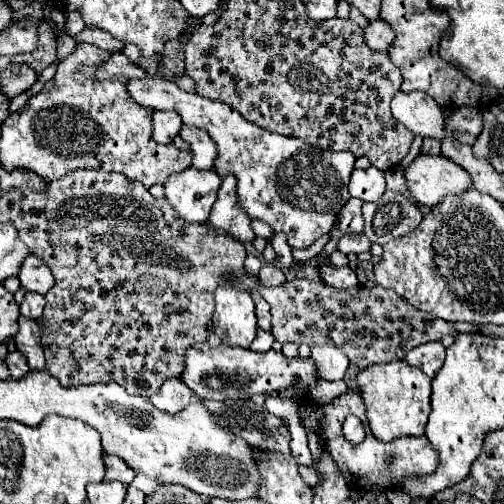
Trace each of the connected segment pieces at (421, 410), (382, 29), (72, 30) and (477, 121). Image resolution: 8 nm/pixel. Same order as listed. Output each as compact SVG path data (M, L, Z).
M394 360L376 364L358 374L358 388L364 398L372 434L380 442L392 442L402 436L424 436L430 414L430 378L414 366Z
M370 20L364 28L364 40L372 50L388 50L388 44L394 40L394 30L382 20Z
M68 10L66 12L66 32L68 34L78 34L84 28L82 14L78 10Z
M460 106L460 108L452 110L446 126L456 134L467 132L472 136L478 136L480 128L482 128L482 112L478 108Z

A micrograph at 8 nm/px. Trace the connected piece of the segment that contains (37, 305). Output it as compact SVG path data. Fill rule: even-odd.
M28 292L24 296L24 302L20 304L20 314L26 316L26 318L32 318L32 320L38 320L42 316L42 310L44 310L44 296L36 294L36 292Z

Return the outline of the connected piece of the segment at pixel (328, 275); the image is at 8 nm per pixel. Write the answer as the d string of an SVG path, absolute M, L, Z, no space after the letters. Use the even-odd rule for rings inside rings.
M326 260L326 264L320 268L320 274L322 274L322 278L324 278L324 282L328 286L334 286L338 290L348 290L348 288L358 286L356 272L350 266L346 266L346 268L332 268L330 260Z

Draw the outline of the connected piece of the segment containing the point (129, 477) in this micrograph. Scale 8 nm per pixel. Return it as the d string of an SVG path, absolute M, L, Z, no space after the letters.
M104 456L104 464L106 464L106 476L104 476L104 482L114 482L114 480L118 480L118 482L122 482L122 484L130 484L132 480L134 480L134 476L136 476L136 472L124 462L124 460L120 460L118 456Z

